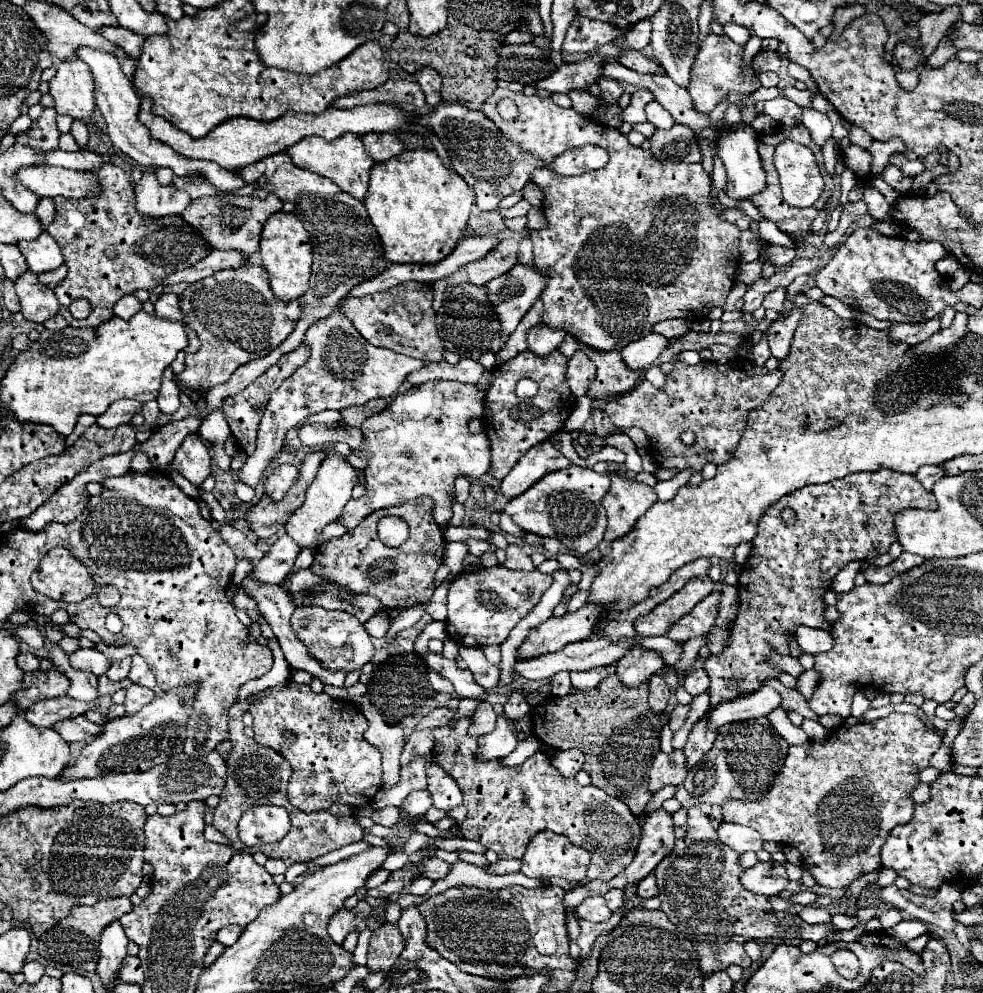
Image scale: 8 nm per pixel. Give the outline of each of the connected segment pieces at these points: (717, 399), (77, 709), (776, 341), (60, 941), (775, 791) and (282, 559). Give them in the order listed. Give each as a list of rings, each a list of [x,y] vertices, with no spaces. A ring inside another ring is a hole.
[[[735,358],[725,365],[717,361],[701,361],[699,365],[679,363],[663,389],[653,387],[649,381],[639,383],[623,399],[613,397],[607,401],[605,411],[617,427],[639,427],[649,437],[649,449],[659,467],[693,467],[701,471],[707,461],[717,465],[729,461],[737,441],[745,429],[749,413],[765,403],[771,391],[779,385],[781,371],[767,371],[747,359]],[[683,431],[695,433],[695,443],[687,447],[681,441]]]
[[[55,697],[55,699],[43,699],[37,701],[33,707],[29,707],[23,717],[37,727],[53,727],[57,721],[69,719],[69,717],[77,717],[83,715],[89,709],[95,709],[99,701],[93,703],[81,703],[75,701],[71,697]]]
[[[795,307],[787,319],[777,321],[767,329],[767,343],[769,343],[769,349],[775,359],[787,357],[793,333],[795,333],[801,319],[803,319],[803,309]]]
[[[115,897],[115,899],[103,899],[97,901],[91,907],[75,905],[73,911],[69,911],[67,917],[63,917],[51,931],[47,931],[39,939],[39,955],[49,961],[49,965],[59,967],[63,973],[67,971],[87,971],[93,973],[97,967],[97,939],[107,923],[119,919],[123,913],[129,913],[133,909],[131,901],[127,897]]]
[[[891,713],[863,725],[841,725],[835,733],[829,733],[825,743],[807,741],[805,745],[789,747],[785,765],[765,799],[731,799],[723,805],[723,819],[757,829],[763,841],[797,847],[803,855],[803,869],[811,873],[819,885],[847,889],[861,875],[873,873],[881,867],[879,851],[889,837],[889,831],[897,823],[907,823],[913,815],[913,801],[909,793],[919,783],[915,773],[929,765],[929,757],[939,749],[939,745],[939,733],[929,729],[915,715]]]
[[[281,535],[263,555],[259,565],[255,565],[251,577],[259,583],[271,583],[271,585],[283,583],[299,551],[301,549],[297,547],[297,543],[293,543],[293,539],[289,539],[289,535]]]

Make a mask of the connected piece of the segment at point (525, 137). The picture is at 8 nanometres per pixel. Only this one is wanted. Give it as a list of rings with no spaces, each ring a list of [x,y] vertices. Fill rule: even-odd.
[[[495,89],[495,93],[481,105],[481,113],[485,117],[489,117],[499,129],[501,133],[515,145],[521,147],[521,151],[525,153],[531,153],[539,159],[557,159],[563,151],[571,149],[571,147],[581,147],[581,145],[587,145],[587,143],[595,143],[603,149],[609,151],[609,165],[605,165],[603,169],[597,169],[597,171],[589,171],[589,173],[583,173],[579,177],[565,177],[565,175],[559,175],[555,173],[553,169],[549,167],[539,167],[531,173],[531,181],[535,185],[541,187],[543,195],[545,195],[545,203],[543,203],[543,213],[545,213],[545,219],[547,219],[547,227],[545,229],[539,229],[539,231],[531,231],[531,239],[533,239],[533,251],[535,251],[535,265],[537,269],[541,271],[543,279],[545,279],[545,289],[541,293],[541,299],[545,303],[545,315],[543,315],[543,321],[545,323],[553,323],[553,327],[569,327],[569,331],[573,331],[573,335],[577,339],[581,339],[583,343],[587,343],[589,347],[597,347],[601,351],[611,351],[611,349],[621,349],[625,347],[625,343],[633,341],[633,339],[641,339],[641,335],[647,335],[651,333],[653,325],[659,323],[659,321],[665,321],[665,319],[687,319],[687,321],[699,321],[699,319],[705,319],[711,311],[711,307],[721,307],[725,305],[725,299],[731,291],[731,287],[735,285],[735,279],[737,279],[737,271],[739,271],[739,237],[741,237],[741,231],[737,225],[733,223],[727,223],[727,221],[721,221],[711,205],[709,205],[709,187],[711,187],[711,177],[709,173],[703,169],[701,163],[665,163],[665,161],[657,161],[651,157],[651,151],[645,151],[641,147],[635,147],[627,141],[627,137],[617,131],[617,129],[611,129],[603,123],[597,123],[593,121],[591,117],[585,117],[573,109],[563,109],[555,103],[551,103],[551,99],[541,99],[541,97],[527,97],[523,93],[513,93],[513,91],[507,91],[507,89]],[[503,97],[509,97],[517,103],[519,107],[519,117],[517,121],[513,123],[505,123],[499,113],[497,113],[497,101],[503,99]]]

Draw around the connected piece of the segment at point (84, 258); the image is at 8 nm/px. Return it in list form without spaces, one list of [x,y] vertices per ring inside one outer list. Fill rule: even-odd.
[[[103,163],[91,173],[99,179],[99,195],[85,199],[53,197],[55,219],[49,225],[49,235],[59,243],[67,265],[67,277],[53,291],[61,303],[59,313],[71,327],[103,323],[113,317],[113,305],[121,297],[131,295],[135,289],[153,289],[161,285],[165,275],[187,269],[209,253],[197,231],[181,217],[149,219],[137,215],[133,183],[121,167]],[[109,247],[117,251],[113,259],[105,255]],[[75,299],[87,299],[91,303],[91,315],[87,319],[75,319],[69,313],[69,305]]]

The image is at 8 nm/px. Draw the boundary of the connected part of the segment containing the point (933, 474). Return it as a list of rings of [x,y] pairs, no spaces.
[[[925,465],[925,467],[921,467],[917,473],[915,473],[915,477],[917,477],[917,481],[925,487],[925,489],[933,489],[933,483],[939,479],[939,477],[943,477],[941,475],[941,467],[933,467],[933,465]]]

